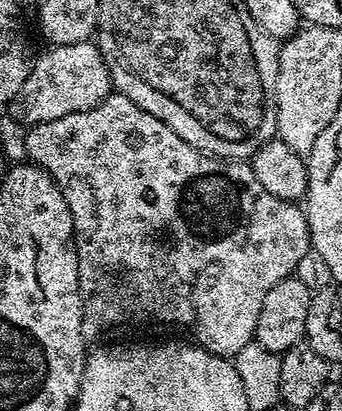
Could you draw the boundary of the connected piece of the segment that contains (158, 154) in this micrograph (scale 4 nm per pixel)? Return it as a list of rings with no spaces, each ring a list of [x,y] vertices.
[[[112,92],[99,105],[79,113],[71,113],[53,122],[32,125],[27,132],[27,153],[32,162],[42,165],[43,170],[51,174],[57,183],[69,211],[73,215],[75,228],[75,250],[77,251],[77,279],[79,294],[83,300],[83,336],[99,337],[110,329],[119,329],[122,325],[176,325],[179,329],[188,329],[192,333],[194,344],[200,345],[218,357],[235,358],[241,347],[255,341],[257,315],[261,315],[261,299],[269,287],[277,287],[281,279],[292,276],[301,263],[303,256],[311,249],[311,229],[307,225],[306,212],[296,202],[282,201],[277,195],[265,191],[257,183],[255,172],[250,164],[241,161],[224,161],[194,149],[185,139],[177,135],[161,119],[141,111],[124,93]]]

